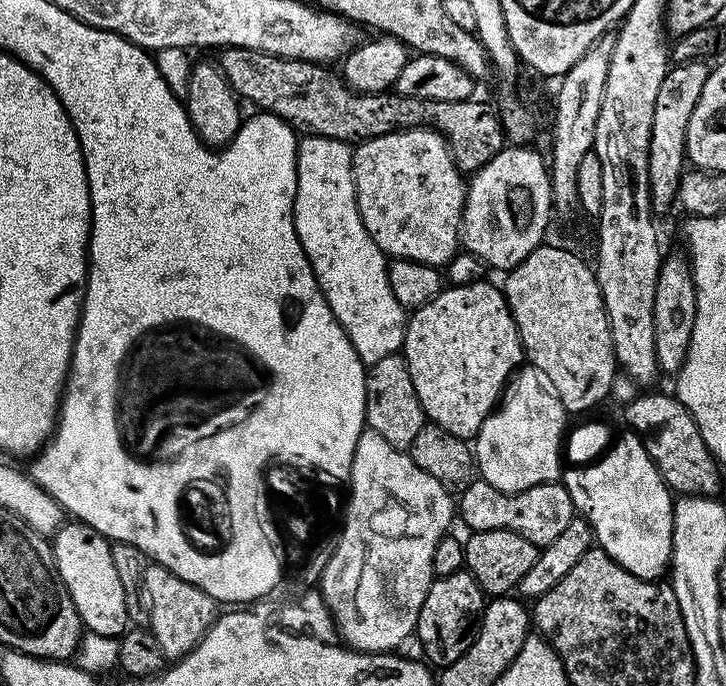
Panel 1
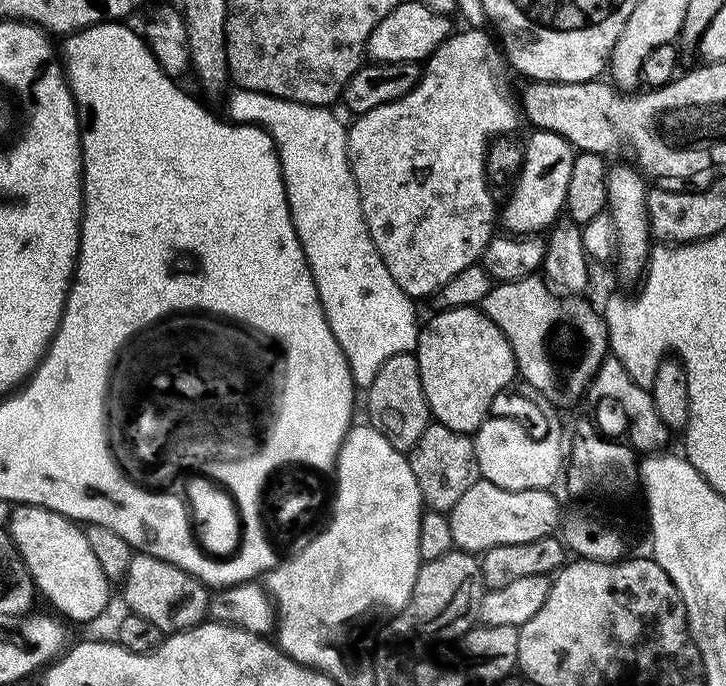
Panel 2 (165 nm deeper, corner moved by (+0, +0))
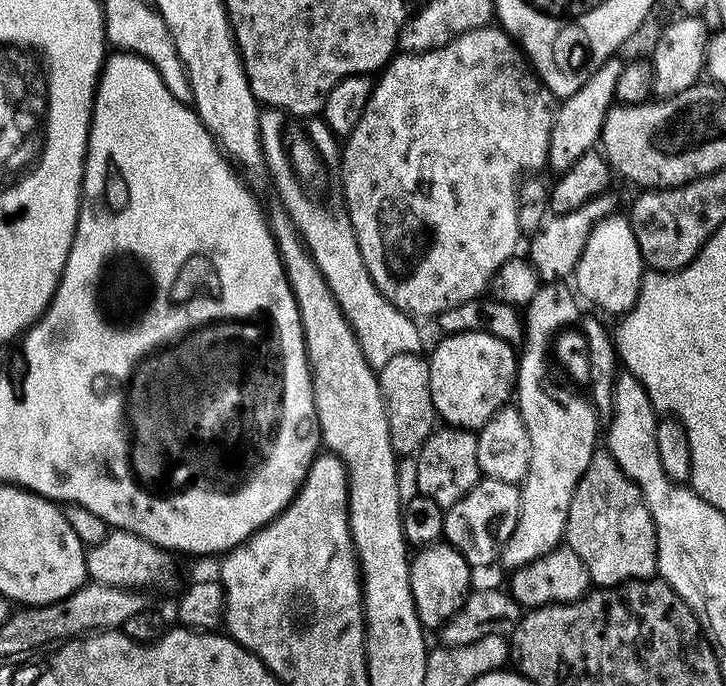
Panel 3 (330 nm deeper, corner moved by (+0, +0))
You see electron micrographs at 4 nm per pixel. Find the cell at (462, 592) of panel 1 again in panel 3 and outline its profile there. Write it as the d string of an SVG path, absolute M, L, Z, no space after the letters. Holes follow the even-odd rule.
M447 542L426 546L411 557L408 566L410 594L414 594L416 613L425 629L443 628L445 622L462 607L473 587L472 575L472 565L466 562L466 558L462 558L462 554L458 554L453 544Z

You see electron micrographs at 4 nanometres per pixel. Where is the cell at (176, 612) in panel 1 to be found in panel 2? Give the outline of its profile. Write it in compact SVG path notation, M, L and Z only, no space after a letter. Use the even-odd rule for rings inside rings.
M143 554L133 555L122 581L124 604L131 615L147 618L166 634L195 628L208 616L209 589L186 570Z

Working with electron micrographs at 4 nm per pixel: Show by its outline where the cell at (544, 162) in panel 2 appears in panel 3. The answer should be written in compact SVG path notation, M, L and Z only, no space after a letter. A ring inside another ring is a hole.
M620 58L606 61L601 68L593 72L592 77L581 88L574 90L574 94L559 101L552 118L548 147L547 167L553 168L553 173L566 171L571 164L578 162L578 158L582 158L582 154L597 147L604 119L616 98L614 85L618 83L618 74L622 74L624 63L625 61Z

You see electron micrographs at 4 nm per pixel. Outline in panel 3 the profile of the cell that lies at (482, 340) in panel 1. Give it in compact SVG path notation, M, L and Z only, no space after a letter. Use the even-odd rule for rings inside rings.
M459 332L444 336L441 344L427 357L430 370L430 398L434 398L434 410L445 425L454 428L479 430L499 408L509 403L516 383L518 352L502 338L494 338L489 332Z

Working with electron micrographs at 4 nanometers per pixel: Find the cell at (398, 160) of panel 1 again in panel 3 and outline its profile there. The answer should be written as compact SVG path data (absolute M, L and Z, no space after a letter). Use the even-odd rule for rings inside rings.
M499 26L470 30L441 48L429 52L397 54L388 61L372 85L372 93L366 102L362 118L343 141L338 165L340 164L340 184L344 187L343 207L358 238L362 262L366 262L366 270L374 286L378 286L382 295L398 310L408 313L413 318L421 318L420 316L435 318L442 310L450 310L450 306L462 306L462 302L483 297L489 291L492 276L498 270L498 266L502 266L502 262L517 255L516 243L522 240L522 234L518 230L516 205L518 181L522 174L529 170L540 170L536 168L543 169L547 165L553 115L552 91L533 72L531 64L520 51L519 44Z

